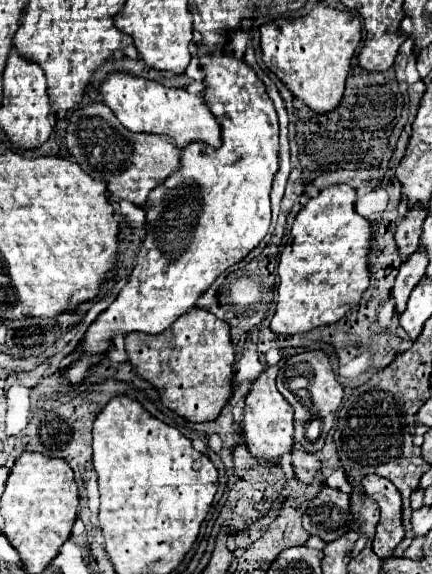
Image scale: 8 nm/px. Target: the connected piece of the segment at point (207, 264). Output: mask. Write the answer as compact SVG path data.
M198 43L198 61L204 75L204 103L216 117L222 129L222 145L218 149L208 143L192 141L180 151L180 167L174 175L166 177L162 185L154 187L148 195L146 205L146 237L142 241L140 253L136 255L136 265L130 273L128 283L122 287L112 305L100 313L100 317L88 327L80 351L84 353L74 361L66 377L70 383L80 383L86 377L90 365L100 361L100 357L110 349L112 337L116 333L162 333L168 329L182 313L196 305L196 299L214 283L214 279L238 263L242 257L254 249L270 227L270 189L274 175L278 171L278 115L274 103L266 95L264 83L252 71L246 61L238 59L234 53L226 51L206 51Z

